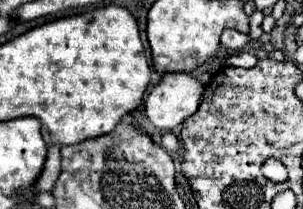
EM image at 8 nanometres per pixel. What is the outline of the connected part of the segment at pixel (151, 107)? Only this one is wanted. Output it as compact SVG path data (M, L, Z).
M168 73L146 97L144 113L156 129L172 131L198 111L202 91L196 77L188 73Z

